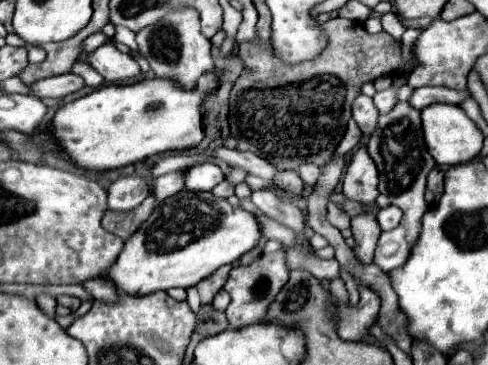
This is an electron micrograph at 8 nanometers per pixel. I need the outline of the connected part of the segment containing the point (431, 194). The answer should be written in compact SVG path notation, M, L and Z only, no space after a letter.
M434 168L428 174L428 186L426 186L426 202L436 204L444 192L444 172L440 168Z

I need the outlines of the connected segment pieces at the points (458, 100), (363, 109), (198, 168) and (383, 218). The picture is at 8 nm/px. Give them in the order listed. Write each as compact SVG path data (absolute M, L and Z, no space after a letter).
M418 88L414 90L410 104L418 110L426 108L428 104L436 102L446 102L446 104L462 104L466 98L470 98L470 92L458 92L452 88Z
M360 94L360 96L354 100L354 104L352 104L352 118L356 120L358 128L360 128L366 136L370 136L370 134L372 134L372 128L376 126L376 120L378 120L378 110L376 110L372 98Z
M202 162L188 170L186 188L188 190L212 190L216 184L224 180L222 170L214 162Z
M390 204L390 206L382 208L376 218L378 218L378 224L380 224L382 230L394 230L400 224L400 216L402 216L400 208L396 208L396 206Z

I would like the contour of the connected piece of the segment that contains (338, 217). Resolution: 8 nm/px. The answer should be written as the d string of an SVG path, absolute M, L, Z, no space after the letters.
M329 201L327 204L328 220L338 228L338 230L344 230L344 228L350 228L350 216L344 212L339 205L335 202Z

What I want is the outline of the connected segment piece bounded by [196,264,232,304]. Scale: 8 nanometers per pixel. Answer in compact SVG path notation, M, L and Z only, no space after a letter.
M226 264L226 266L220 266L212 276L208 276L208 278L204 278L202 282L196 284L196 288L198 288L198 292L200 292L200 300L202 300L202 304L212 302L214 294L226 284L230 268L232 268L232 266L228 266L228 264Z

